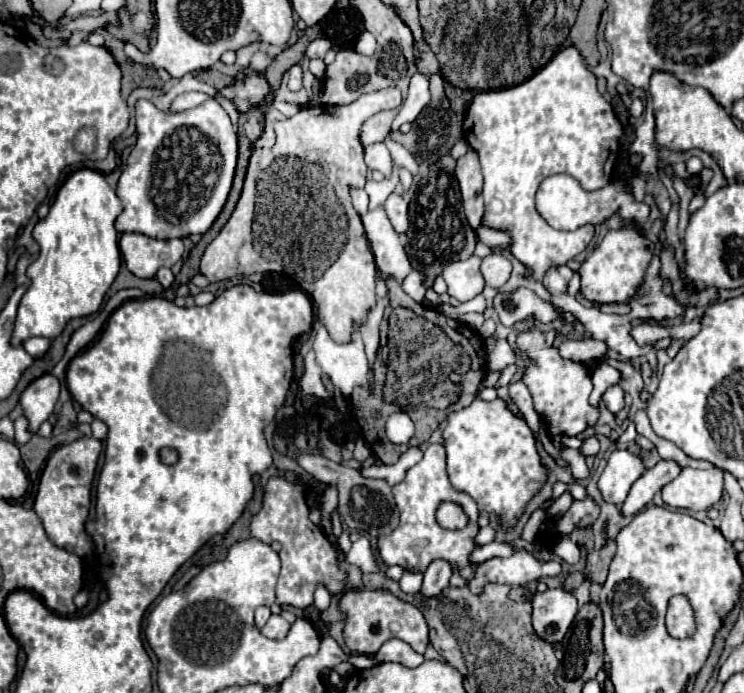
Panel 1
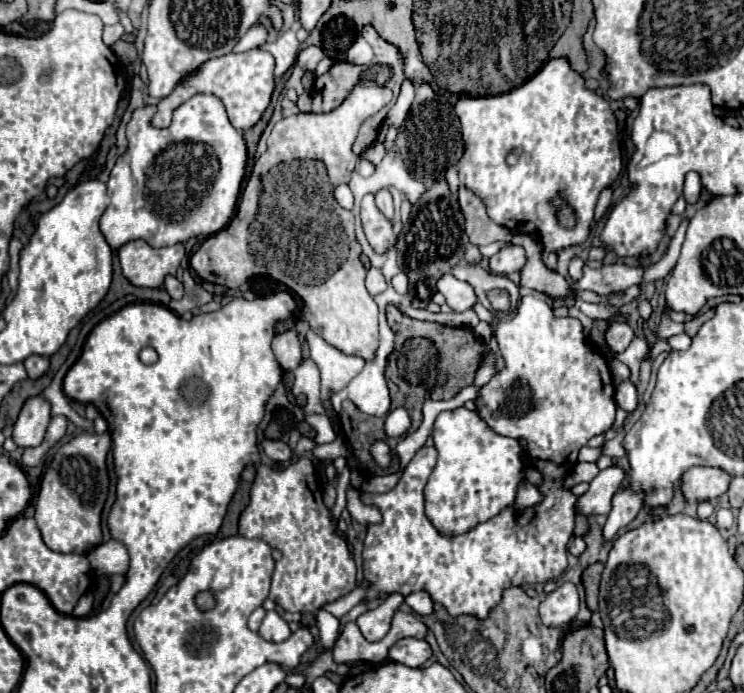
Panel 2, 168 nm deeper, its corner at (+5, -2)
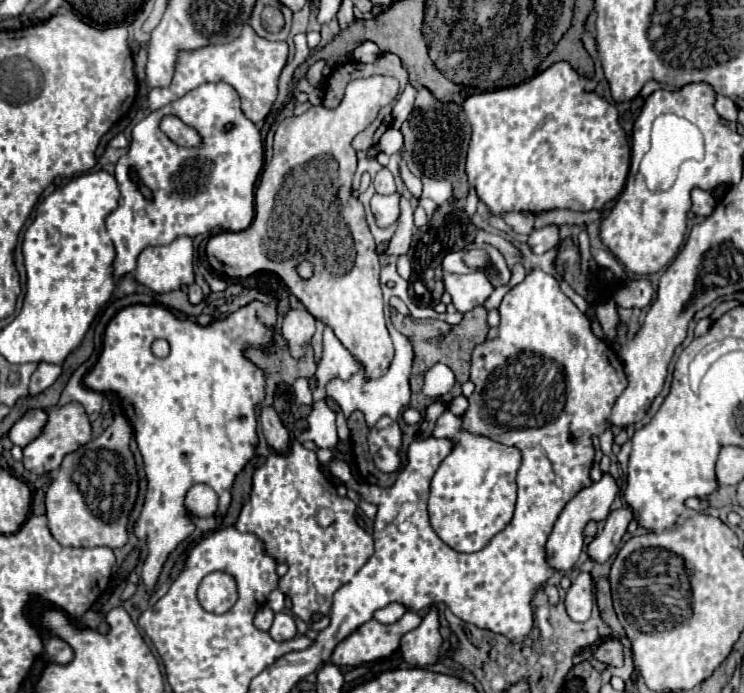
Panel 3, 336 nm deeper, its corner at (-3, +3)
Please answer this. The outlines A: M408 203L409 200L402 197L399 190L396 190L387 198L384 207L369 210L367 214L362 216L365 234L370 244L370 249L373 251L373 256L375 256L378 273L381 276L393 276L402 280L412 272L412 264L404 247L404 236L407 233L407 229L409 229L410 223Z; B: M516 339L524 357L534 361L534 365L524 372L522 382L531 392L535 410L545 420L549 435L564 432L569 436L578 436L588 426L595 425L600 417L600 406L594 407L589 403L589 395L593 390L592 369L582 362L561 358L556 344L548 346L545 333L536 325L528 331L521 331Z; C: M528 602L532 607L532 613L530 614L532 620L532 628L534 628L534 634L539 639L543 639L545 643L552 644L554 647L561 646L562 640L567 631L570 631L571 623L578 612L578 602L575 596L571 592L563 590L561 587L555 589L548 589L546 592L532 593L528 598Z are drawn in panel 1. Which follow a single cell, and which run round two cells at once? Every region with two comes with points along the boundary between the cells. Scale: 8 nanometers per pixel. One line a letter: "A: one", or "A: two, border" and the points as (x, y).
A: two, border (384, 207), (383, 209), (392, 227), (403, 236)
B: one
C: one

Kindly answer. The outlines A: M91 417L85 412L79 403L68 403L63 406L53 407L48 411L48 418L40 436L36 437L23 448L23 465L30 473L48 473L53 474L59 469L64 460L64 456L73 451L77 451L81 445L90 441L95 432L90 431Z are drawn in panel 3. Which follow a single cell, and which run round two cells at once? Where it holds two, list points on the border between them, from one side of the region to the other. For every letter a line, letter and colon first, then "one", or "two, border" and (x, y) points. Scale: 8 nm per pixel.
A: one

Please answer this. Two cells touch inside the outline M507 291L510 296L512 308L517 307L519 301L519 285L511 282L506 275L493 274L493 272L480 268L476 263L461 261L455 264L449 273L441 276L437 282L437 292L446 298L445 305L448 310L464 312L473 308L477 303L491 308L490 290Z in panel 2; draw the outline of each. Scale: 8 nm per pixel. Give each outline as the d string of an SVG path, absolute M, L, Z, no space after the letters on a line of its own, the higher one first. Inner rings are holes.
M461 261L450 269L450 274L458 280L468 281L472 285L477 297L477 303L483 304L487 308L491 308L490 296L486 298L486 292L490 290L507 291L510 296L512 308L517 307L519 301L519 285L511 282L506 275L493 274L493 272L480 268L476 263Z
M446 273L441 276L437 282L436 289L446 298L445 305L448 310L464 312L477 304L474 287L468 284L468 281L454 278L453 274Z

